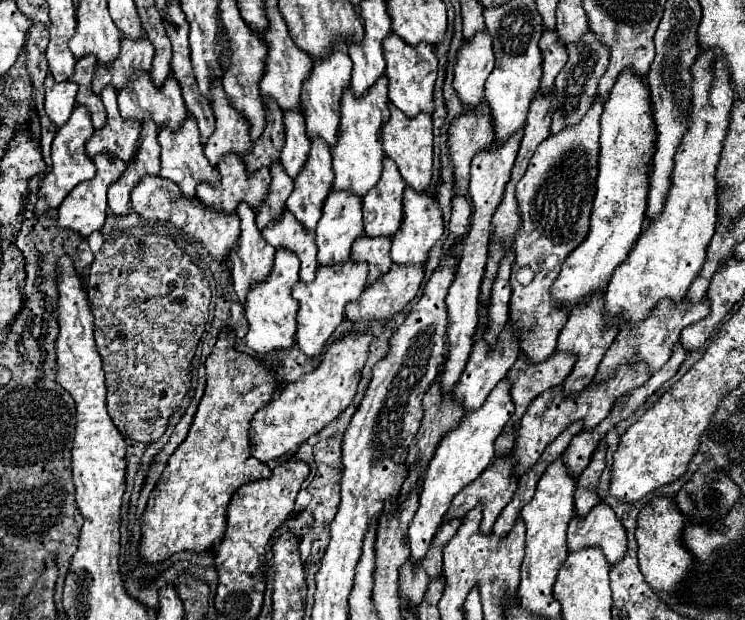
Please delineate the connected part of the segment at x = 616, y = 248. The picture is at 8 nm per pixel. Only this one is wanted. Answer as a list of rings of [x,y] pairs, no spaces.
[[[626,70],[618,76],[604,104],[600,126],[600,170],[590,234],[566,258],[560,276],[552,286],[554,300],[568,304],[568,308],[582,302],[592,292],[606,290],[610,274],[626,260],[646,220],[644,212],[648,202],[652,160],[656,152],[656,122],[652,116],[650,88],[642,76],[634,74],[632,70]]]

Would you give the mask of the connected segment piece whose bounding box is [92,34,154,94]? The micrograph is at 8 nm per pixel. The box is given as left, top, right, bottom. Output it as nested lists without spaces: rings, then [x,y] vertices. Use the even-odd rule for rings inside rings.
[[[146,34],[138,40],[130,40],[122,36],[118,58],[110,66],[100,66],[100,64],[96,66],[94,82],[92,82],[94,92],[100,94],[106,84],[112,84],[114,88],[120,90],[134,70],[150,72],[152,58],[154,58],[154,46]]]

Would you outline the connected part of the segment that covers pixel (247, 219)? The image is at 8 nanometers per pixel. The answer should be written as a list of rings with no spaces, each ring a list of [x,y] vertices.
[[[240,202],[236,212],[240,214],[240,238],[238,244],[230,250],[230,264],[234,290],[244,304],[250,284],[262,282],[262,278],[270,274],[276,250],[262,238],[260,230],[254,224],[256,214],[250,206],[246,206],[246,202]]]

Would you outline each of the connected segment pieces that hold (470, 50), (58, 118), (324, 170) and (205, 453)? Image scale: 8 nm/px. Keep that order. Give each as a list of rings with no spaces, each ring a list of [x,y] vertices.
[[[484,30],[460,46],[454,64],[454,90],[458,92],[464,106],[476,106],[484,100],[482,90],[492,68],[492,38],[488,30]]]
[[[52,74],[46,76],[44,84],[46,84],[46,102],[44,102],[46,114],[56,126],[62,126],[76,106],[78,86],[74,82],[56,82]]]
[[[312,140],[306,166],[294,178],[294,190],[286,200],[286,208],[306,230],[316,230],[324,200],[332,190],[332,154],[326,140]]]
[[[222,330],[218,334],[216,346],[212,348],[208,360],[206,360],[206,392],[200,400],[200,406],[196,410],[192,428],[186,436],[186,440],[178,446],[178,450],[170,456],[168,466],[162,474],[162,482],[154,488],[154,494],[150,494],[144,522],[142,522],[142,542],[140,542],[140,554],[146,562],[164,562],[168,556],[180,552],[180,550],[210,550],[214,548],[226,530],[226,508],[232,498],[232,494],[244,486],[250,480],[258,478],[270,478],[272,470],[268,464],[256,460],[250,452],[250,438],[248,428],[250,420],[272,400],[272,394],[276,392],[276,378],[272,368],[264,360],[256,360],[244,352],[238,352],[234,348],[236,334],[232,330]]]

